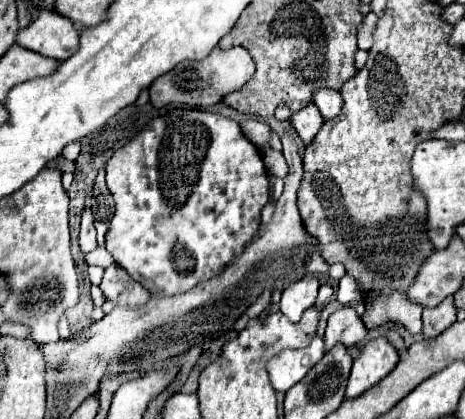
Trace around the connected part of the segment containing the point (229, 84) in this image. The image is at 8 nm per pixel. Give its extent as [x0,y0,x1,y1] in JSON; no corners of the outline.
[151,46,255,108]

